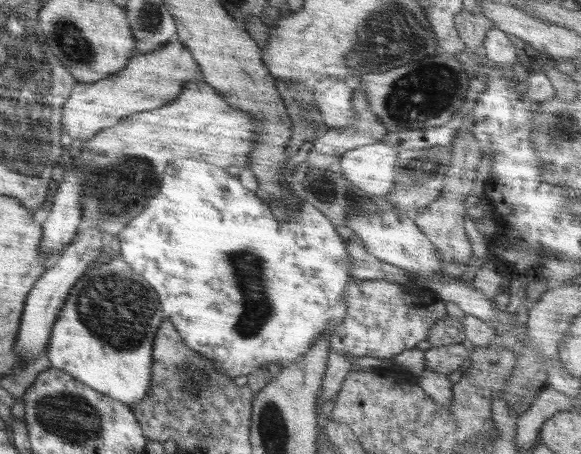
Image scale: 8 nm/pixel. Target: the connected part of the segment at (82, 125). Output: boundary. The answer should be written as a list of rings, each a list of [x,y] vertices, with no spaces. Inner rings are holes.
[[[177,39],[154,52],[132,57],[123,70],[93,83],[77,82],[62,107],[62,130],[73,140],[91,140],[101,130],[115,126],[131,114],[170,104],[186,83],[203,78],[189,50]]]

